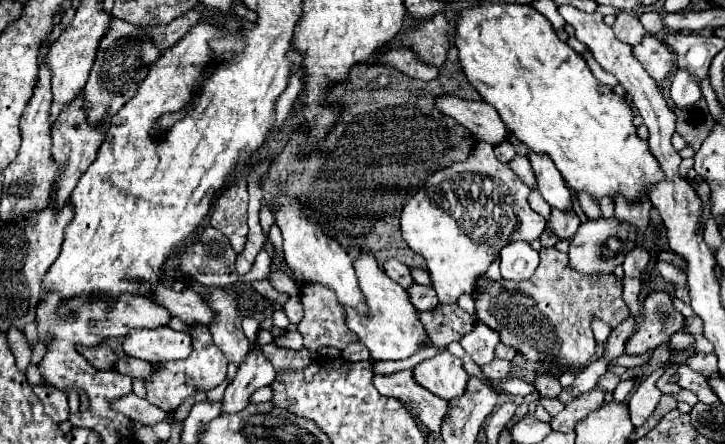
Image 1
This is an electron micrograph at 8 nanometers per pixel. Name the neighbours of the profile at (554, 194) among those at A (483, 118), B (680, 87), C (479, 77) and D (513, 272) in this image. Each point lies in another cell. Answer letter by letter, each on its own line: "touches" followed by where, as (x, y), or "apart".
A: apart
B: apart
C: touches (551, 162)
D: apart

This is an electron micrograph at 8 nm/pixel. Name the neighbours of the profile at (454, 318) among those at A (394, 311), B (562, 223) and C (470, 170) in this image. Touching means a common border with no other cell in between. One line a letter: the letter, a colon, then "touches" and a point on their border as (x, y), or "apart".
A: touches (423, 328)
B: apart
C: touches (448, 303)

